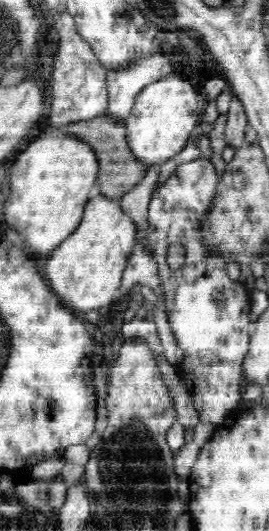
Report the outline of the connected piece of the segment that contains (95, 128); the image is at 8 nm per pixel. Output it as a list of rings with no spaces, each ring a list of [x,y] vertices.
[[[107,114],[88,121],[81,121],[69,125],[67,128],[61,128],[69,135],[79,138],[81,141],[89,144],[95,154],[97,154],[98,173],[95,184],[99,185],[101,195],[110,199],[120,199],[125,193],[129,193],[133,187],[148,170],[147,165],[137,161],[133,152],[129,150],[126,142],[126,126],[123,121],[109,117]]]

